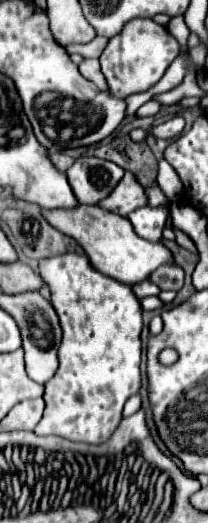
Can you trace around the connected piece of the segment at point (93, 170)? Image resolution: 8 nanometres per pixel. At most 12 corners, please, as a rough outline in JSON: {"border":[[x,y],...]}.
{"border":[[79,157],[67,179],[81,203],[95,205],[125,171],[111,161]]}

